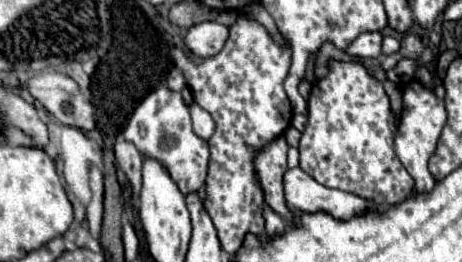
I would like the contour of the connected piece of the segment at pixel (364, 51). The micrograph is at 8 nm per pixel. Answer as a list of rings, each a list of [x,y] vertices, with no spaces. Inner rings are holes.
[[[364,32],[350,42],[346,54],[356,58],[380,58],[382,54],[380,48],[382,48],[382,36],[378,32]]]

